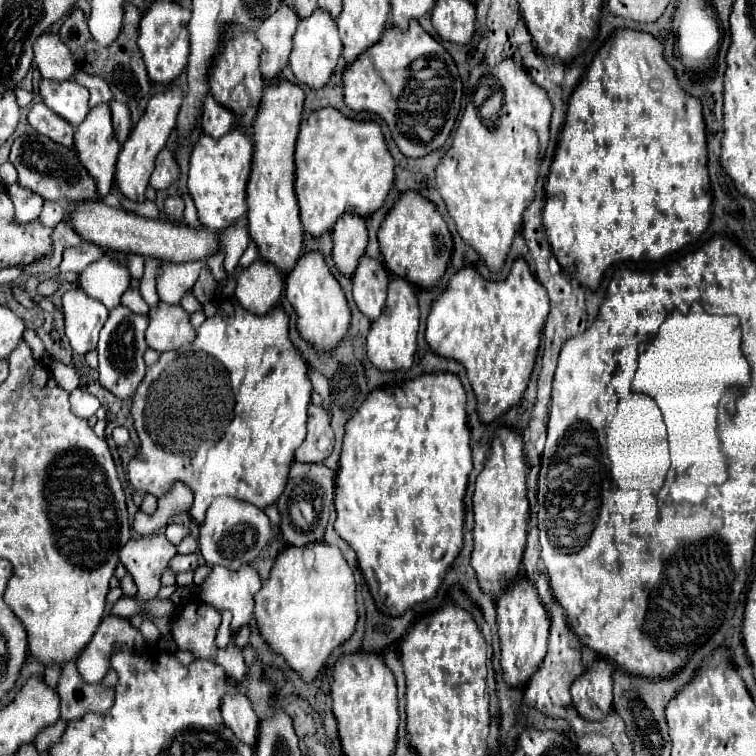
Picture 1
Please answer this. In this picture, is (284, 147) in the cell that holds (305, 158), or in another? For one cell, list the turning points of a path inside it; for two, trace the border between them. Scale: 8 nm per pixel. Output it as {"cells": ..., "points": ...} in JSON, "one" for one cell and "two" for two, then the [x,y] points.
{"cells":"two","points":[[304,114],[295,144],[294,161],[296,166],[295,190],[297,204],[299,205],[299,216],[305,232]]}

